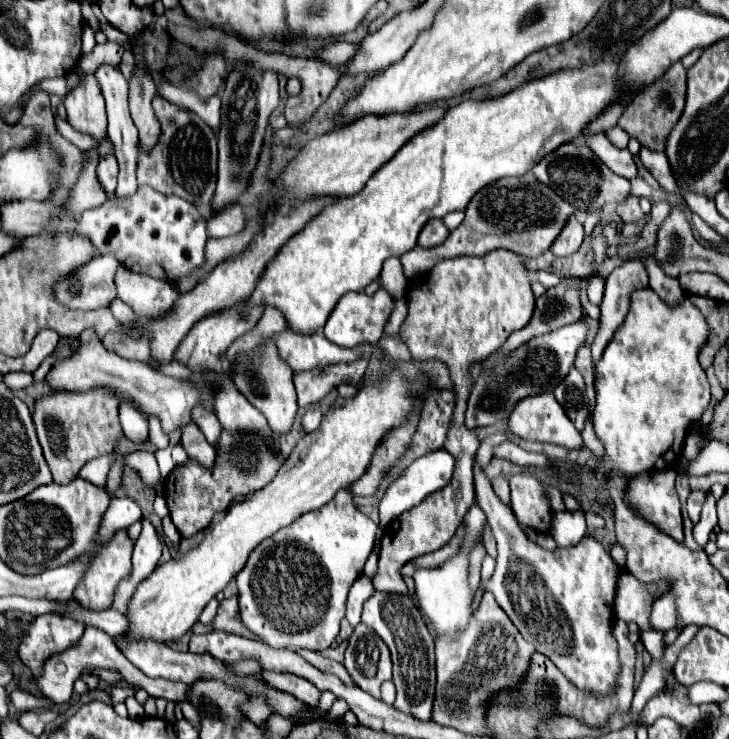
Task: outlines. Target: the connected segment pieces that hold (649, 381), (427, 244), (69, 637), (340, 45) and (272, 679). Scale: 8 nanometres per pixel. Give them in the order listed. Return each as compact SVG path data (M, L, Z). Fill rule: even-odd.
M651 288L633 294L625 322L615 330L615 336L607 344L595 370L595 408L591 420L595 436L603 444L603 456L591 454L591 462L587 462L591 470L603 466L605 478L609 478L615 472L635 476L639 472L655 472L675 466L689 428L701 418L709 402L709 382L697 360L699 348L707 340L707 334L707 322L701 320L701 312L689 300L681 302L677 308L671 308Z
M429 220L419 234L419 244L423 248L433 248L433 244L441 244L441 240L445 240L445 236L449 236L445 222L443 220Z
M43 614L37 616L29 630L21 634L19 642L19 658L31 668L33 676L41 672L43 662L55 654L63 652L65 648L73 646L85 630L85 624L75 622L71 618Z
M337 40L337 42L331 42L323 48L319 48L319 60L327 62L331 66L341 66L341 64L347 64L353 58L355 50L357 50L355 44Z
M263 670L261 672L261 678L265 682L269 682L269 686L277 688L277 690L283 690L287 694L293 694L295 698L303 700L305 704L319 704L319 688L313 686L309 680L305 678L299 678L299 676L293 676L293 674L279 674L279 672L269 672L269 670Z

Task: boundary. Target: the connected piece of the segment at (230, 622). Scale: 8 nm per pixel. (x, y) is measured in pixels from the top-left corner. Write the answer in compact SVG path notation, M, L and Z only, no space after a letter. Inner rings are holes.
M233 596L231 600L223 600L223 602L219 604L217 616L213 618L211 626L213 626L215 630L231 632L231 634L237 634L237 636L255 638L255 636L239 622L239 616L237 616L237 598L235 598L235 596Z

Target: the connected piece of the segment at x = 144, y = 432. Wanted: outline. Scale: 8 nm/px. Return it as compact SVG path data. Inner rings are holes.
M123 400L119 406L119 418L121 418L125 438L129 438L133 444L143 444L147 440L149 436L147 418L137 406L127 404L127 400Z

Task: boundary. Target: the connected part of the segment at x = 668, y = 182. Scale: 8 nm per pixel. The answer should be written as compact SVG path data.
M643 146L641 152L639 152L639 158L641 158L643 166L659 182L661 188L665 188L667 192L675 192L677 190L673 174L671 174L671 168L669 168L669 162L667 162L667 156L663 152L655 152L655 150L649 150L649 148Z

